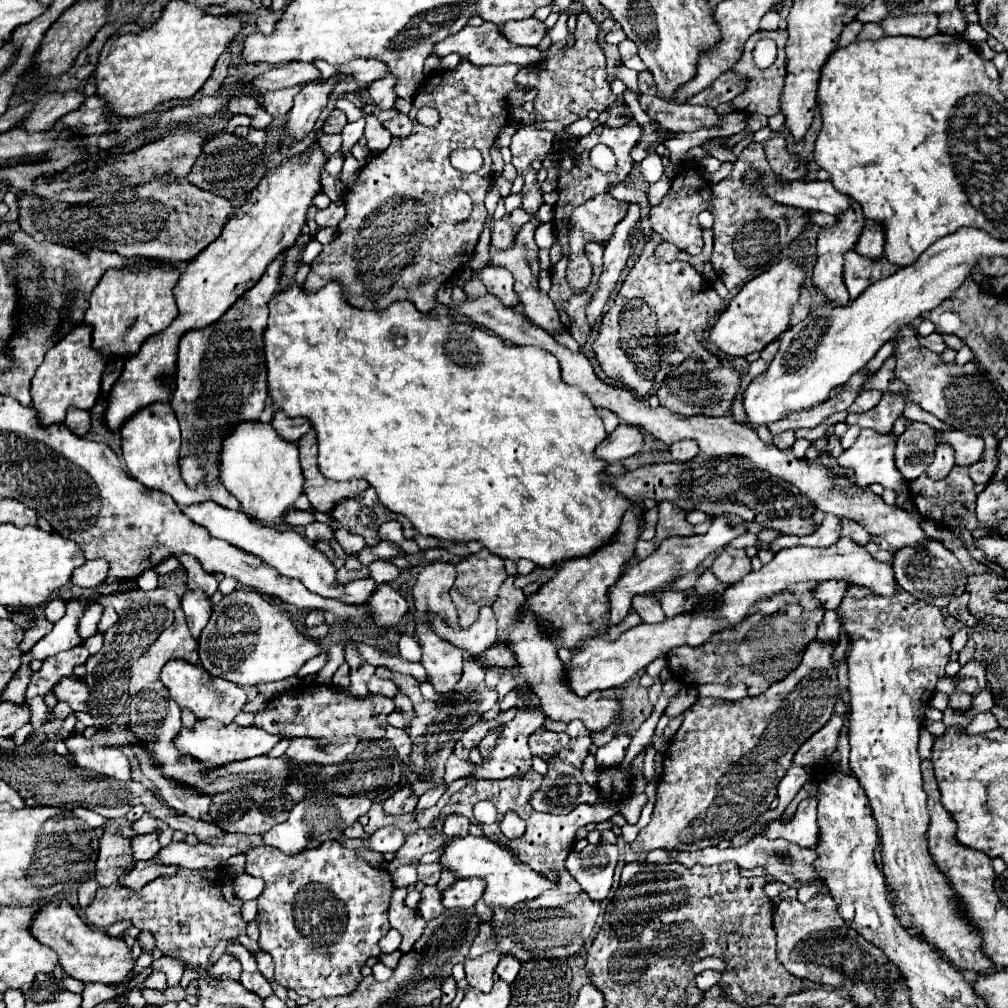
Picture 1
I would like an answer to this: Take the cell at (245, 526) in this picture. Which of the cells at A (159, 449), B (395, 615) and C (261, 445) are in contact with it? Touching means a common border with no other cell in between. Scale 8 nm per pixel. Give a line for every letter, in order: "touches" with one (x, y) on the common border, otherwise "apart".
A: touches (213, 501)
B: touches (371, 593)
C: touches (251, 517)

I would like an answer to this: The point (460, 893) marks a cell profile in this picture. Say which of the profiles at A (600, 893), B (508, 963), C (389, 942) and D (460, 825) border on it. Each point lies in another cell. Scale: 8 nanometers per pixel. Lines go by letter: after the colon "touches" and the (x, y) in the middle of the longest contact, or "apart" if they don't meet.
A: apart
B: apart
C: apart
D: apart

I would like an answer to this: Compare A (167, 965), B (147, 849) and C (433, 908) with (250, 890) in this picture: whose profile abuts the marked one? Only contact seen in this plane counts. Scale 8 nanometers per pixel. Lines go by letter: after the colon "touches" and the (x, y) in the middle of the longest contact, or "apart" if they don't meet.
A: apart
B: apart
C: apart

